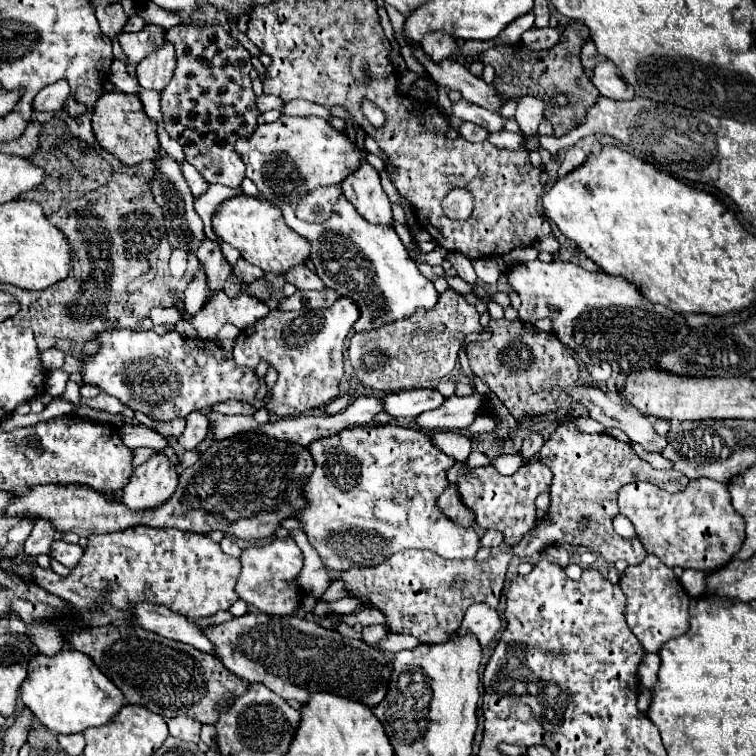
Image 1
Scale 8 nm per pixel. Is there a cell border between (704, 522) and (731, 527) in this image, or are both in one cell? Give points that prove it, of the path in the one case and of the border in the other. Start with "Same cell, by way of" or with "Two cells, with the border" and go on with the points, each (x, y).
Same cell, by way of (712, 522)

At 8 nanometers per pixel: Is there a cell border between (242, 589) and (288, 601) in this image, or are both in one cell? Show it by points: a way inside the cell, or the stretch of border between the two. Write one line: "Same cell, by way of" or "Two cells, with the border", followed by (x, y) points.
Same cell, by way of (281, 609), (288, 602)

